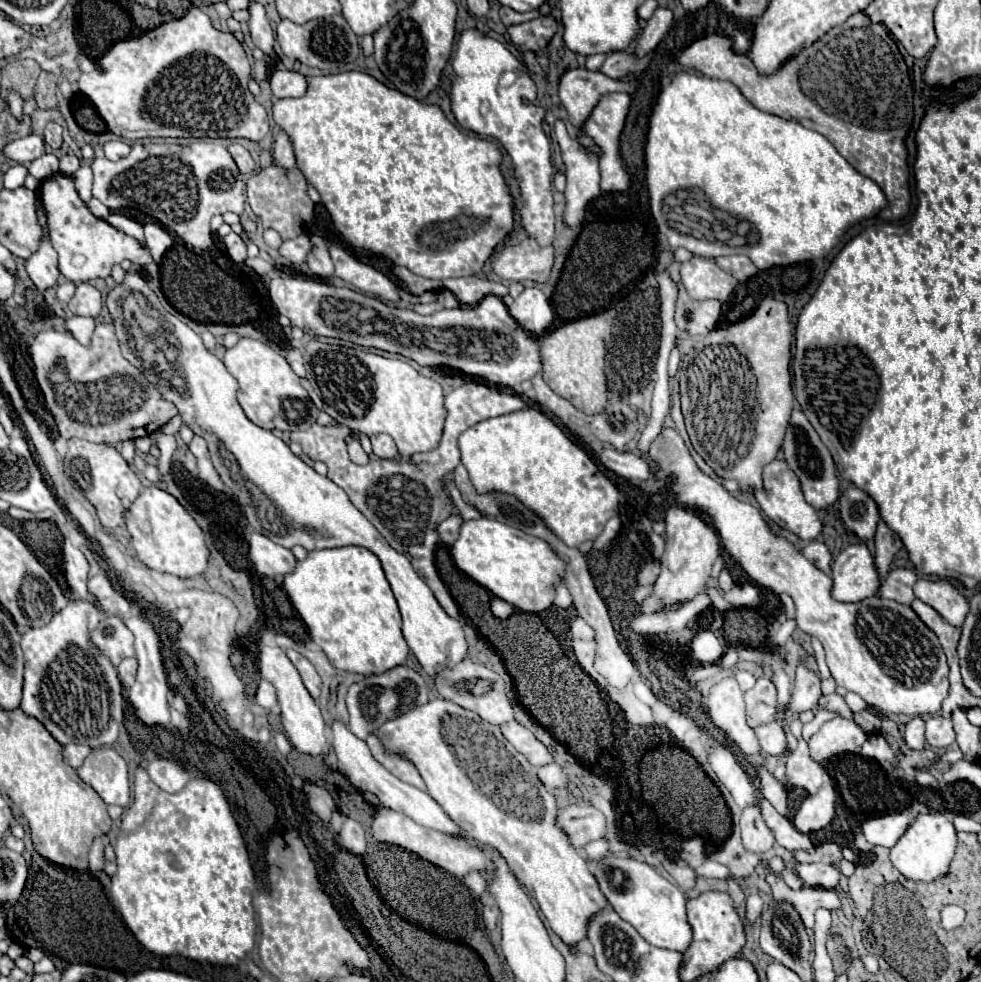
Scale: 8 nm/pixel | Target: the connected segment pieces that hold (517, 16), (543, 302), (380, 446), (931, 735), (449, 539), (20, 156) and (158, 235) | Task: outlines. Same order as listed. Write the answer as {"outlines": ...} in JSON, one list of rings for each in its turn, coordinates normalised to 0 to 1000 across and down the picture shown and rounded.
{"outlines":[[[[510,6],[509,15],[515,26],[523,26],[523,24],[539,22],[539,20],[543,20],[543,18],[549,18],[549,16],[551,16],[547,10],[541,10],[541,12],[531,14],[531,12],[525,12],[523,8],[519,8],[517,6]]],[[[535,293],[519,314],[521,322],[545,342],[551,342],[564,328],[564,316],[558,301],[547,293]]],[[[380,442],[378,452],[380,452],[380,462],[386,466],[405,466],[407,464],[403,448],[394,442]]],[[[949,729],[945,731],[945,743],[943,743],[943,752],[947,756],[947,760],[951,762],[965,762],[973,756],[973,739],[971,733],[961,731],[961,729]]],[[[462,523],[462,525],[458,525],[456,530],[452,530],[452,532],[448,534],[448,538],[445,538],[445,540],[448,540],[448,546],[450,546],[452,554],[460,556],[460,554],[468,548],[470,534],[472,534],[472,527],[470,527],[468,523]]],[[[30,136],[25,141],[11,143],[3,155],[13,163],[36,163],[46,157],[46,145],[38,136]]],[[[152,226],[152,228],[148,228],[148,244],[150,244],[150,251],[154,255],[154,261],[158,263],[159,268],[163,269],[166,261],[176,248],[172,236],[164,228]]]]}

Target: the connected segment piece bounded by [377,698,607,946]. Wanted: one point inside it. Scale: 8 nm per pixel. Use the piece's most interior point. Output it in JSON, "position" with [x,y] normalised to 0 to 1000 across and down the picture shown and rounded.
{"position":[499,804]}

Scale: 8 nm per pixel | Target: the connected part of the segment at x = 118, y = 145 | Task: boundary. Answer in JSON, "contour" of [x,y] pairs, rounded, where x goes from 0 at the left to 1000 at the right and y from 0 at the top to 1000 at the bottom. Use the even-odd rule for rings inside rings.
{"contour":[[[109,145],[107,147],[107,159],[111,161],[111,163],[123,163],[125,159],[129,159],[131,157],[131,147],[127,147],[127,145]]]}

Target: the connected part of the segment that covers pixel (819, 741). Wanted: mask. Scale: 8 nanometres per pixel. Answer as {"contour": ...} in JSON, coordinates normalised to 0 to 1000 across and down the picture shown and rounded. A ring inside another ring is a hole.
{"contour":[[[849,731],[837,739],[837,743],[825,754],[827,772],[835,778],[841,778],[847,770],[855,766],[876,766],[884,745],[865,731]]]}

